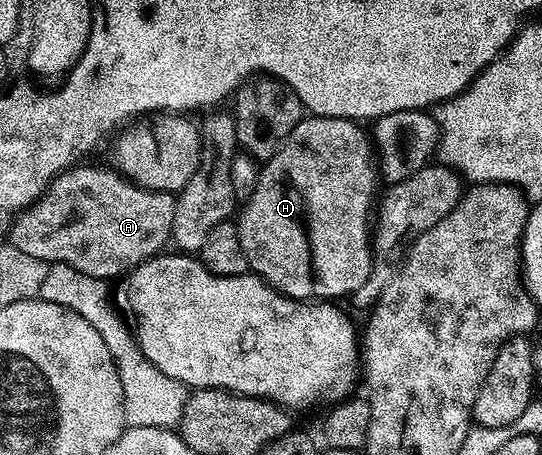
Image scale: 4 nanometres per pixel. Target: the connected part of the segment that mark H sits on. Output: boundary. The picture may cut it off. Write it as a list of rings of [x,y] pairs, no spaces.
[[[312,115],[304,118],[296,128],[288,134],[284,144],[282,144],[272,158],[267,160],[260,167],[260,176],[254,185],[252,195],[249,199],[243,200],[240,211],[240,219],[235,220],[236,233],[240,238],[242,253],[246,257],[249,268],[259,275],[269,287],[279,291],[281,295],[288,296],[289,299],[303,299],[312,301],[319,297],[324,301],[340,301],[343,295],[355,296],[356,290],[363,287],[364,283],[372,276],[372,245],[370,242],[370,220],[374,215],[374,204],[378,199],[376,191],[376,179],[378,183],[378,159],[374,154],[374,144],[369,132],[364,131],[359,122],[350,119],[335,119],[334,117],[322,117]]]

